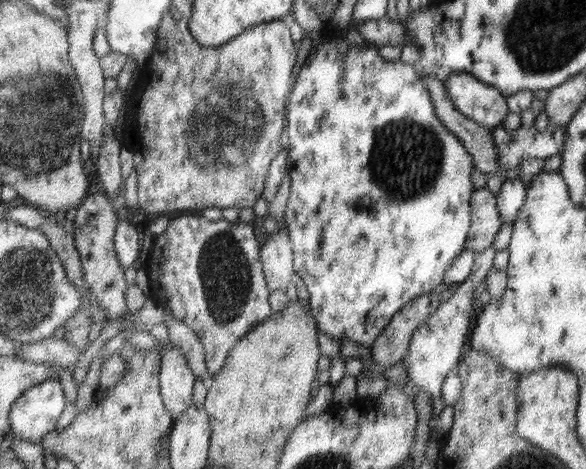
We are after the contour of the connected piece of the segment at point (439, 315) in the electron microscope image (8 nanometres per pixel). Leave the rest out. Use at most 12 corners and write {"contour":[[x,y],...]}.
{"contour":[[495,248],[475,258],[472,276],[414,332],[407,376],[442,396],[468,349],[475,288]]}

